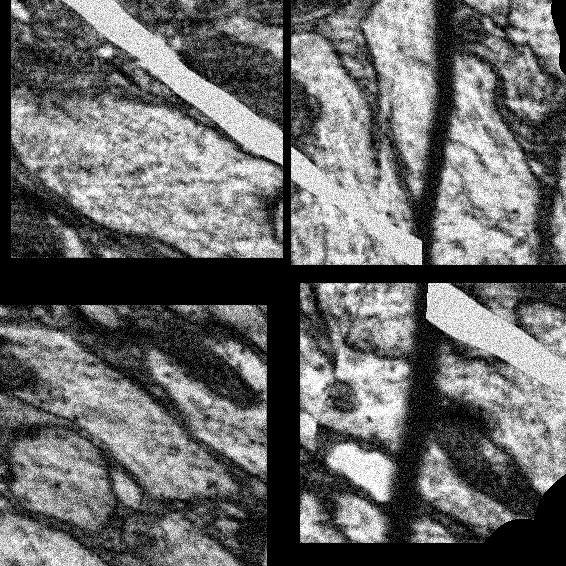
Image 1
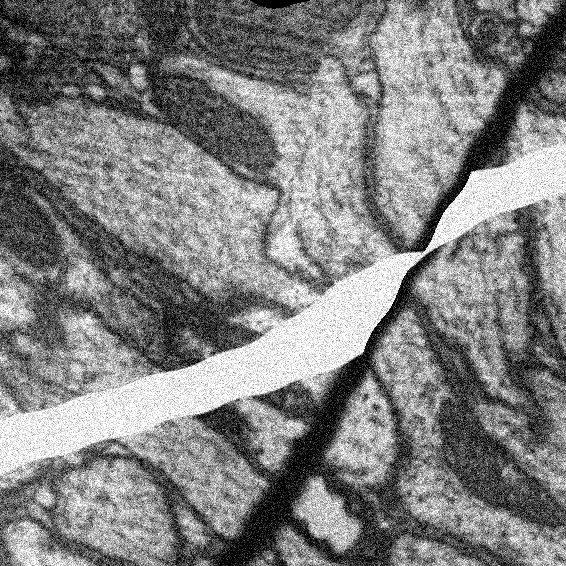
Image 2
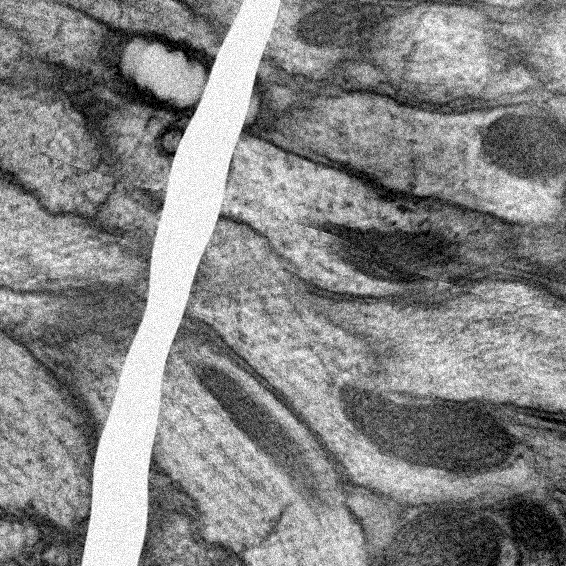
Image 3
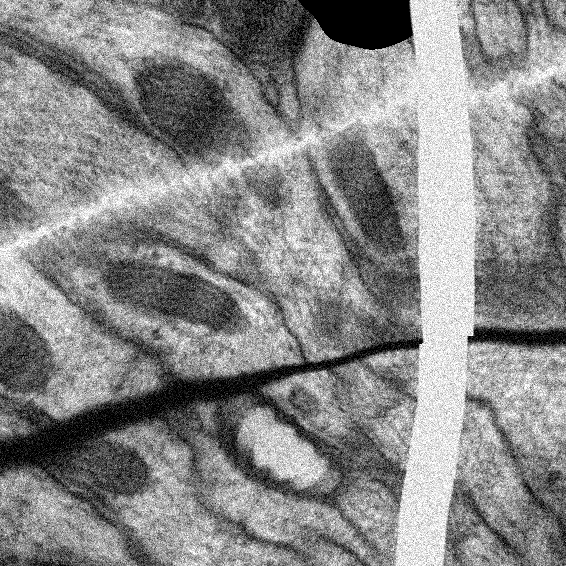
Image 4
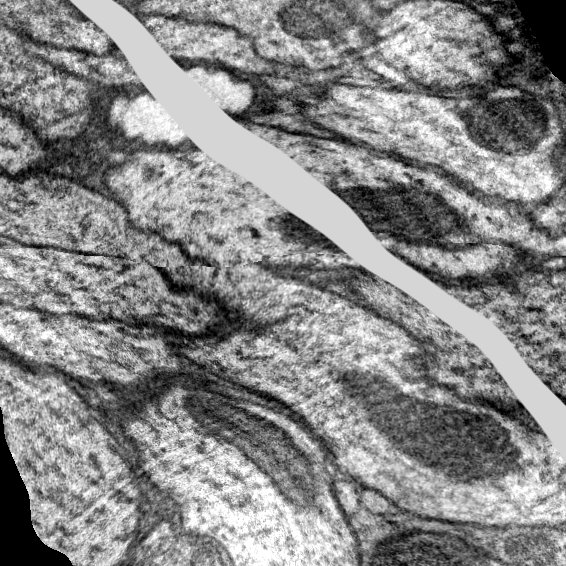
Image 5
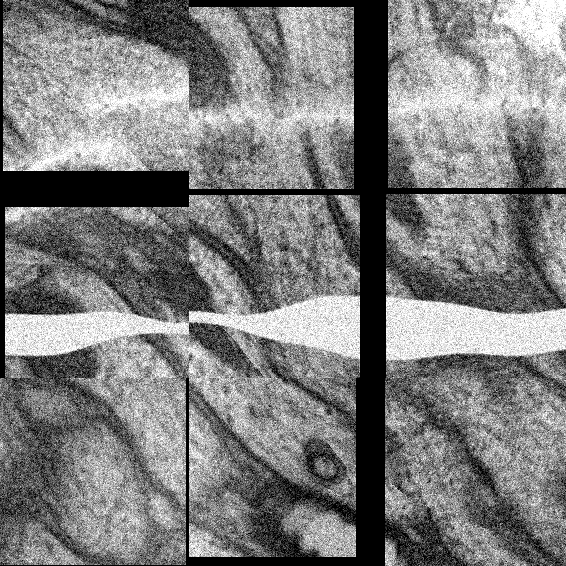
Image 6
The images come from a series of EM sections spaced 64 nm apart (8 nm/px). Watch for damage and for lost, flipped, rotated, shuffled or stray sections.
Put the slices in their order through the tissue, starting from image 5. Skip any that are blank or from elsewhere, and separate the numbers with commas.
5, 4, 3, 6, 1, 2

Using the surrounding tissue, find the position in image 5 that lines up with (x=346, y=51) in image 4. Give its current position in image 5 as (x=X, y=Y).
(x=304, y=562)

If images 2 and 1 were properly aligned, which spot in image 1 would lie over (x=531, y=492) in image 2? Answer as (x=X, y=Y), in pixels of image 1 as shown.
(x=513, y=476)

